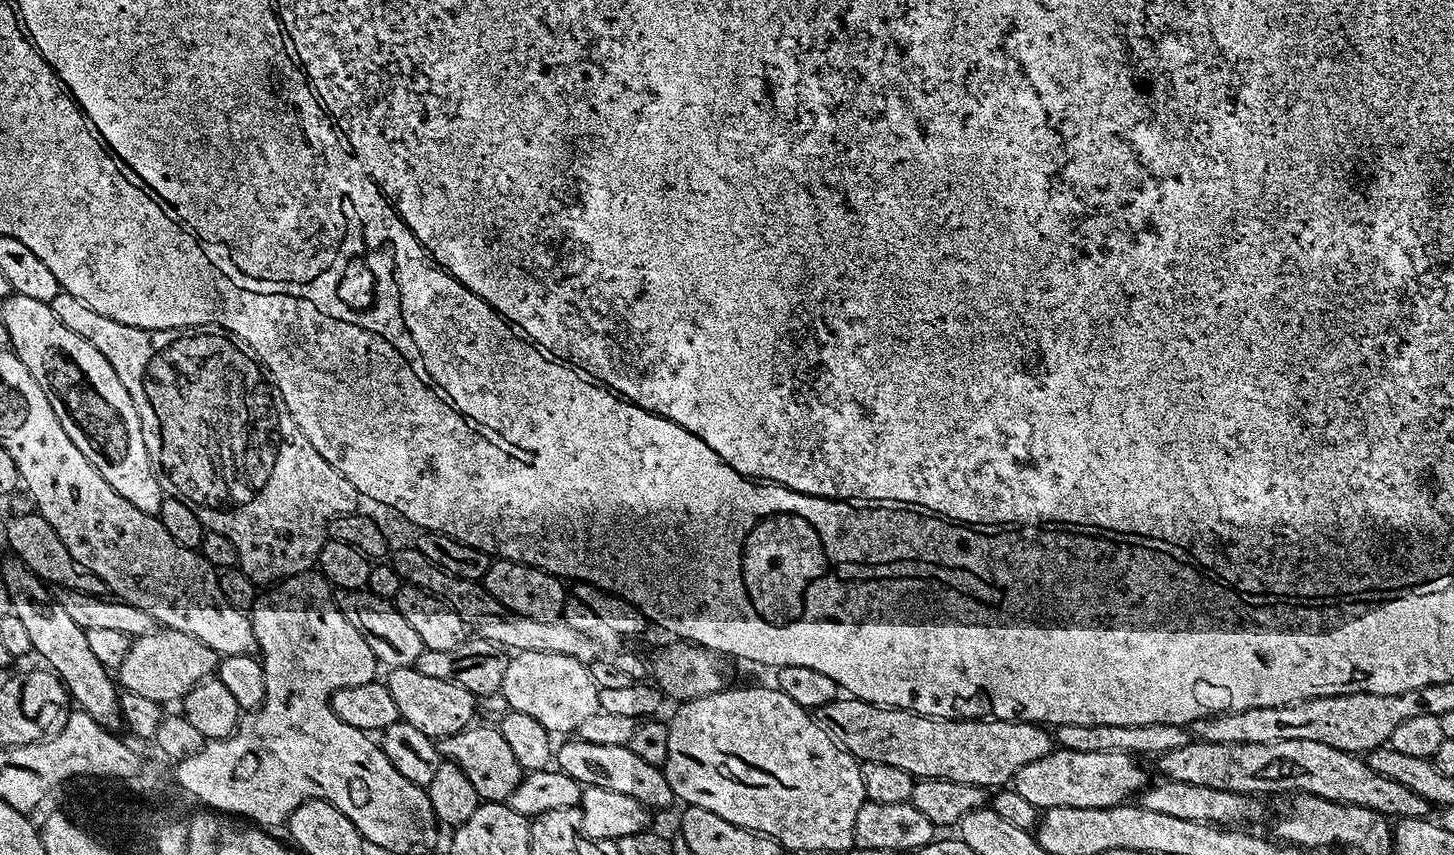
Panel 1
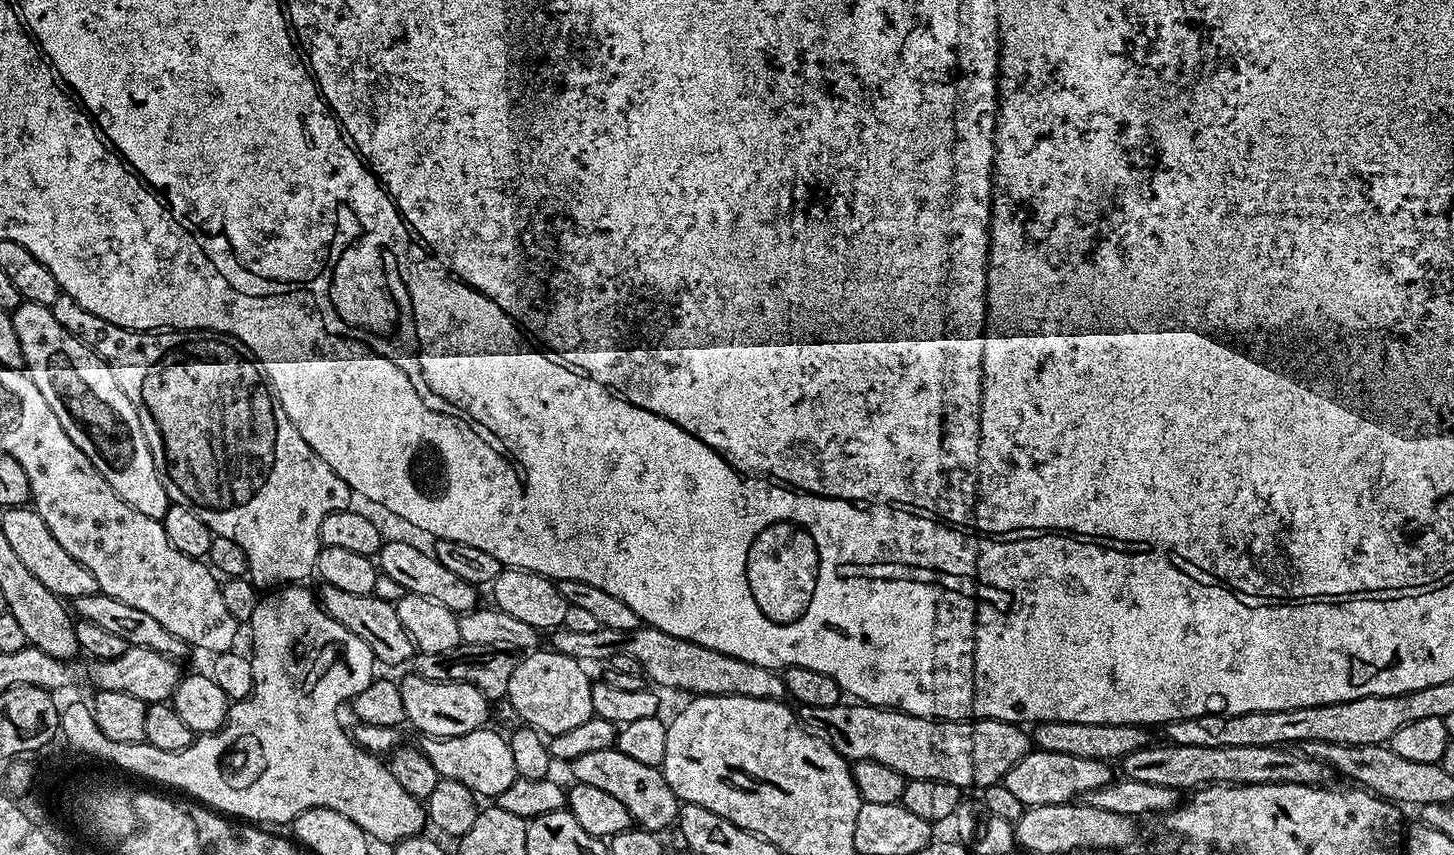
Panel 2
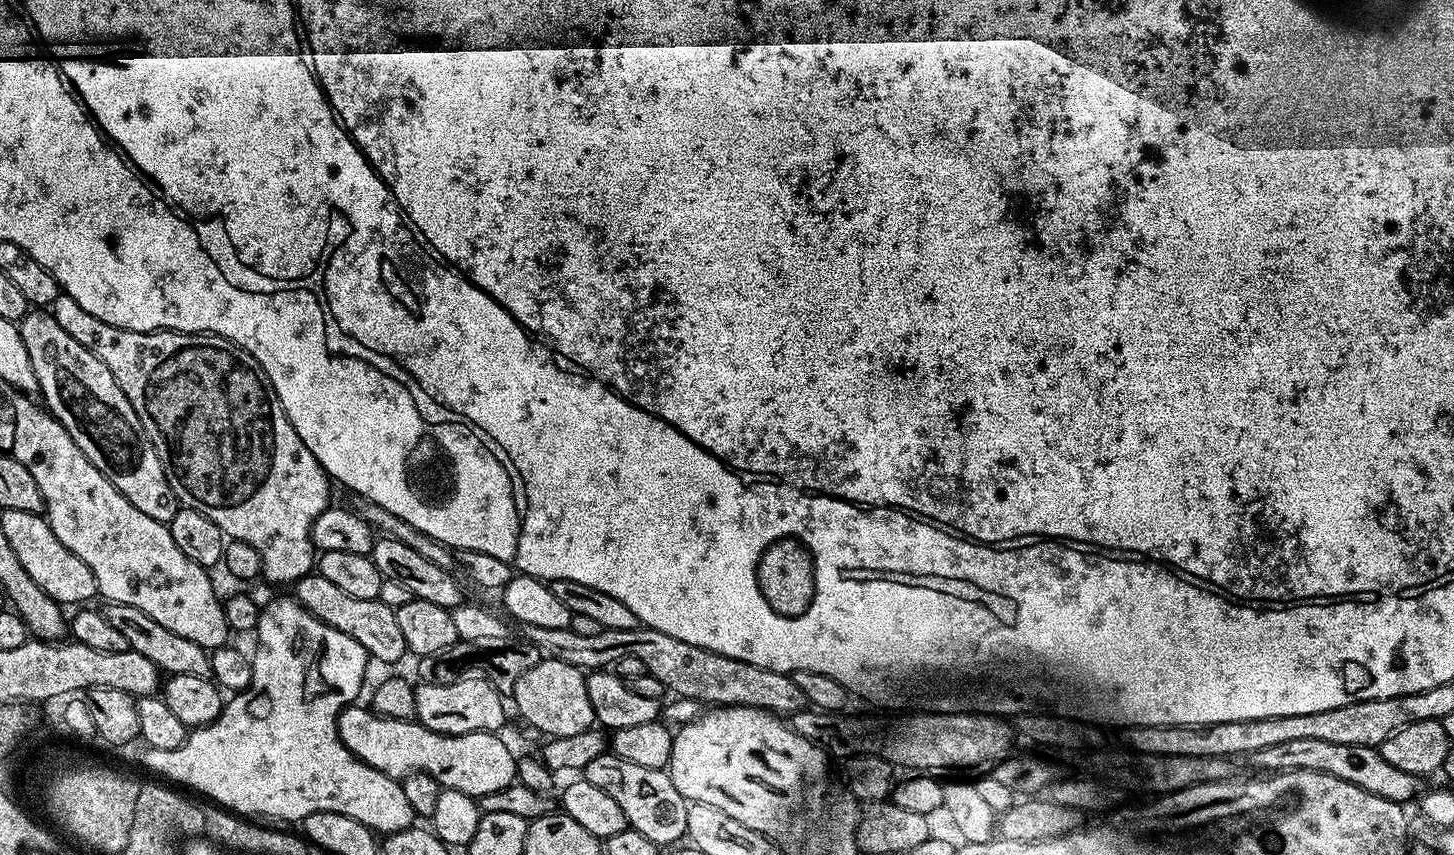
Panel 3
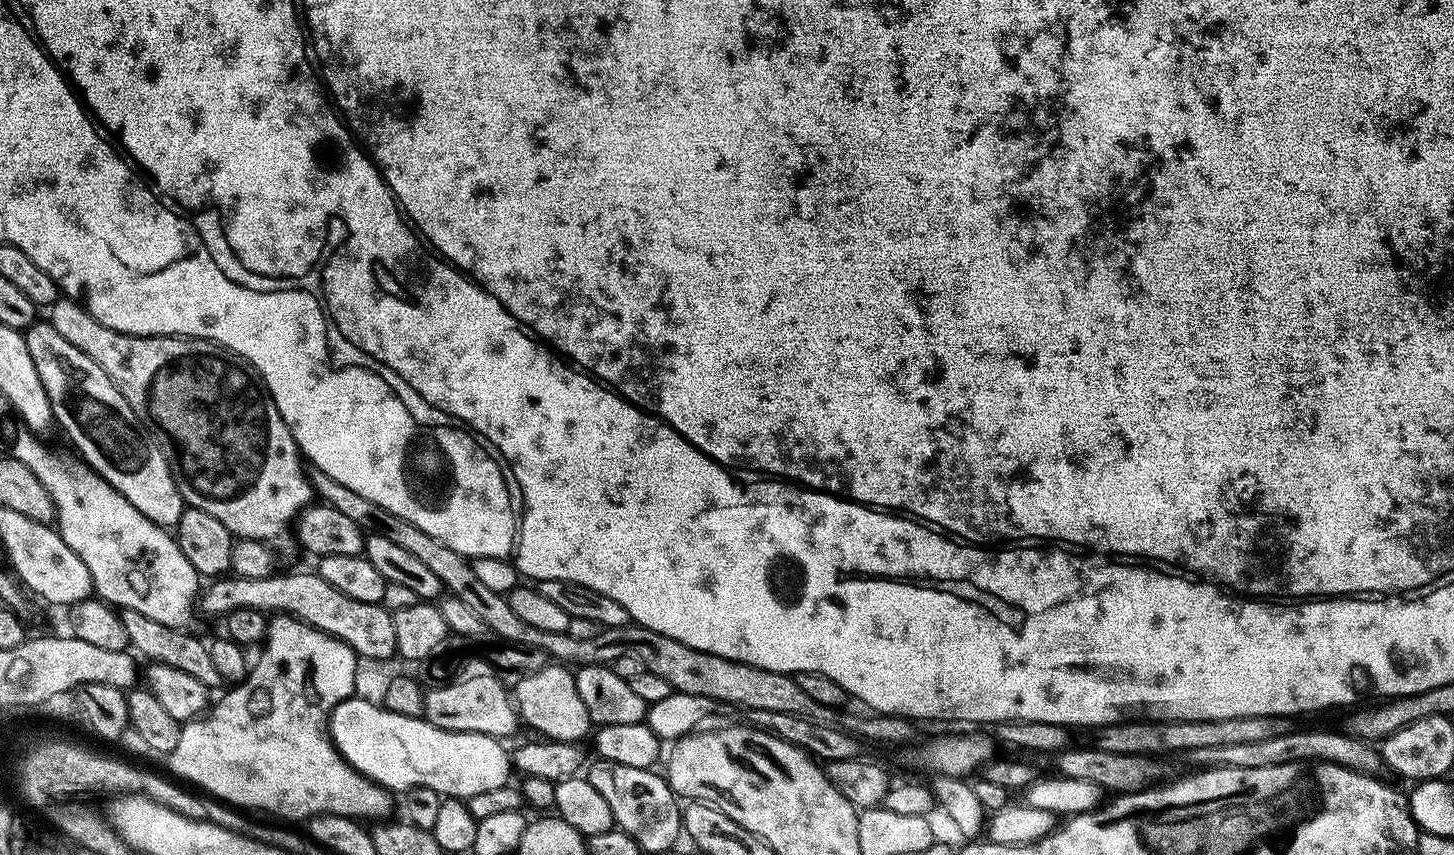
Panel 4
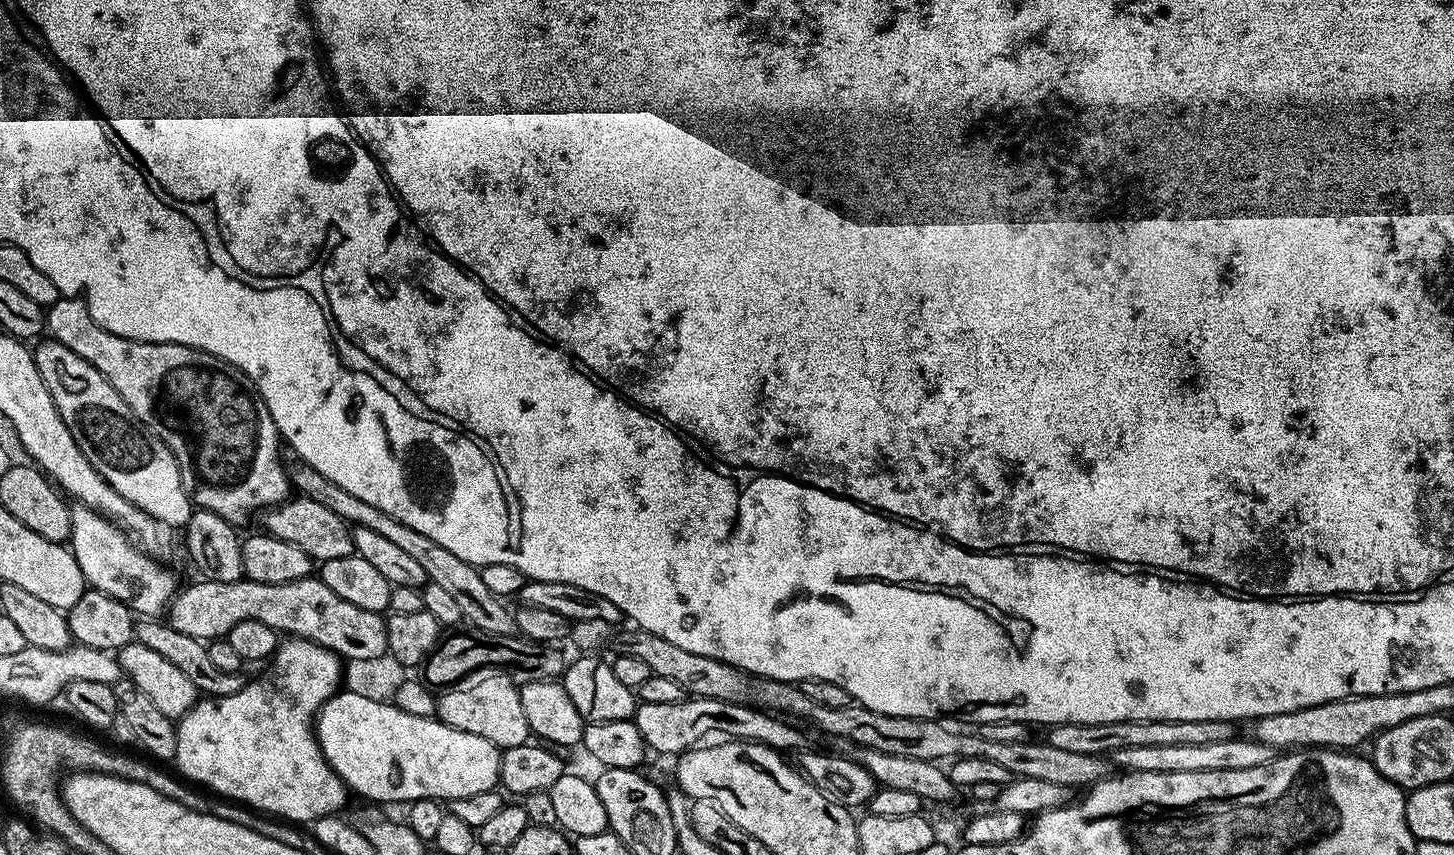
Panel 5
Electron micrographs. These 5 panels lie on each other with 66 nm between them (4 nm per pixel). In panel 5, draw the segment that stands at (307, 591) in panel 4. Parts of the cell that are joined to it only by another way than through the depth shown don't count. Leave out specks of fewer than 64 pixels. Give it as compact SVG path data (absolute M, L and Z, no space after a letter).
M241 578L234 582L214 582L213 580L201 579L186 589L183 587L173 597L166 618L176 630L190 634L196 639L221 639L238 622L253 620L254 622L266 622L266 626L273 628L277 634L287 634L292 638L312 640L316 644L321 644L323 648L329 648L330 651L345 661L378 658L388 651L385 617L379 612L361 610L359 606L346 602L346 598L338 598L338 594L334 594L334 590L330 590L330 586L326 586L318 578L295 580L285 584L254 582L247 578Z

